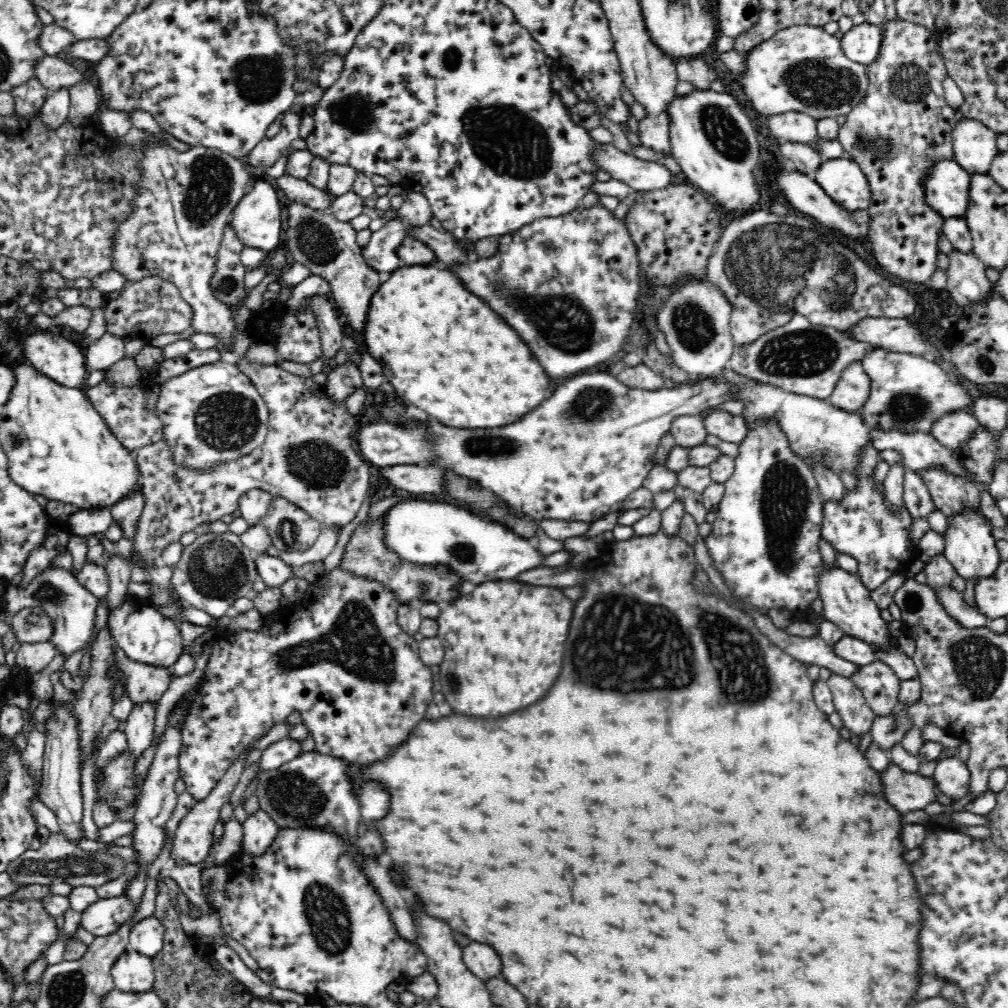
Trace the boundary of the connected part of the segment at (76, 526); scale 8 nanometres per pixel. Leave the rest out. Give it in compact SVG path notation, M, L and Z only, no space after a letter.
M108 507L80 509L72 513L67 518L67 522L71 527L72 537L77 539L94 536L94 534L105 534L115 521L112 517L111 507Z

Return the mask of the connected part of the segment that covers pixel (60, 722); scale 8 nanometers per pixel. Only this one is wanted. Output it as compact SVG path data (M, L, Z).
M53 701L56 711L53 717L44 723L46 730L45 749L43 753L43 779L41 780L39 800L43 802L57 817L63 835L71 842L74 840L84 840L84 827L82 827L82 810L84 810L84 800L80 793L80 736L78 719L72 715L64 702Z

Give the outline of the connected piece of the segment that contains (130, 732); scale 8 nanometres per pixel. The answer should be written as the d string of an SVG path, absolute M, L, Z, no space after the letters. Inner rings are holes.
M146 701L134 704L124 723L127 750L137 758L150 746L154 734L156 703Z

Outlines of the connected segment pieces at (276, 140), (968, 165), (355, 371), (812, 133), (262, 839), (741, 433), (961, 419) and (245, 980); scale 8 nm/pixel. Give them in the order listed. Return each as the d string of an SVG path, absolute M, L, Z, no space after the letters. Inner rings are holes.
M284 112L282 126L279 133L272 138L264 137L246 156L245 162L250 166L272 166L278 158L288 149L298 136L298 127L302 118L294 112Z
M963 118L957 122L951 132L953 140L953 158L970 174L986 174L989 172L994 157L999 153L997 135L978 120Z
M352 361L336 365L326 373L325 391L331 402L344 402L350 394L364 386L360 369Z
M802 112L768 116L768 127L780 141L811 144L817 140L816 120Z
M258 809L241 820L243 823L242 849L252 856L263 855L276 838L279 826L274 819Z
M713 410L703 418L707 434L714 434L726 442L740 444L745 439L747 426L744 417L724 410Z
M968 410L947 412L939 416L931 428L931 435L950 450L960 448L979 427L978 419Z
M214 945L215 958L218 963L230 972L238 981L248 987L255 997L271 998L271 985L263 982L258 976L244 964L240 956L226 946Z

